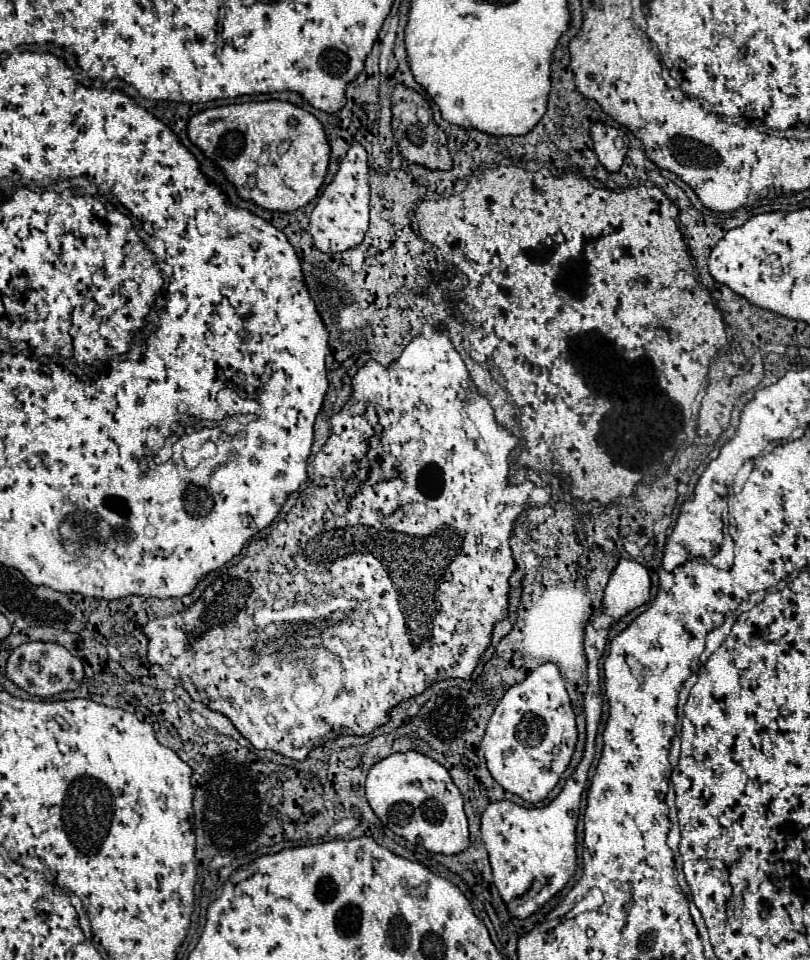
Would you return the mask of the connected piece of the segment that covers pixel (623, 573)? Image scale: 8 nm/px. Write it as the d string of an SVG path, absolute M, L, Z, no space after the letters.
M622 558L614 568L604 590L602 614L610 616L616 622L620 616L646 604L648 600L650 600L648 570L636 560Z

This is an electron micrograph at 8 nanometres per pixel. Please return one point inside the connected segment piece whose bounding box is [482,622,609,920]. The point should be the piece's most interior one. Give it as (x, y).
(532, 851)

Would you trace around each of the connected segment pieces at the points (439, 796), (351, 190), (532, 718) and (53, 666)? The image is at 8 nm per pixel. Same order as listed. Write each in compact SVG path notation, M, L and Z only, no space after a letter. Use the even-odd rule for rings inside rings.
M420 752L390 754L370 768L366 798L374 814L410 844L438 854L458 854L468 848L468 820L464 800L448 770Z
M352 144L340 164L338 174L324 188L324 192L310 216L310 234L314 238L314 246L320 252L344 252L362 242L369 225L370 187L368 175L369 166L366 162L364 146Z
M556 664L538 666L524 682L508 688L498 702L486 734L482 752L492 778L508 792L526 802L542 802L568 768L578 740L574 710Z
M26 642L10 654L6 676L28 694L38 696L38 698L50 698L64 690L76 690L84 680L84 668L82 668L82 662L60 644Z

